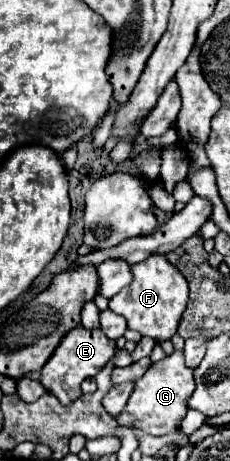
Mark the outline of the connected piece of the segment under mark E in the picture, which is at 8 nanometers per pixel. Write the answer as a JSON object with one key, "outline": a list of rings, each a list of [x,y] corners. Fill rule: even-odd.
{"outline":[[[77,326],[61,340],[49,362],[43,366],[39,382],[47,392],[57,396],[61,404],[71,404],[81,396],[81,382],[85,378],[93,378],[101,368],[105,368],[109,358],[115,356],[115,348],[115,340],[109,340],[103,330],[87,330],[83,326]]]}

